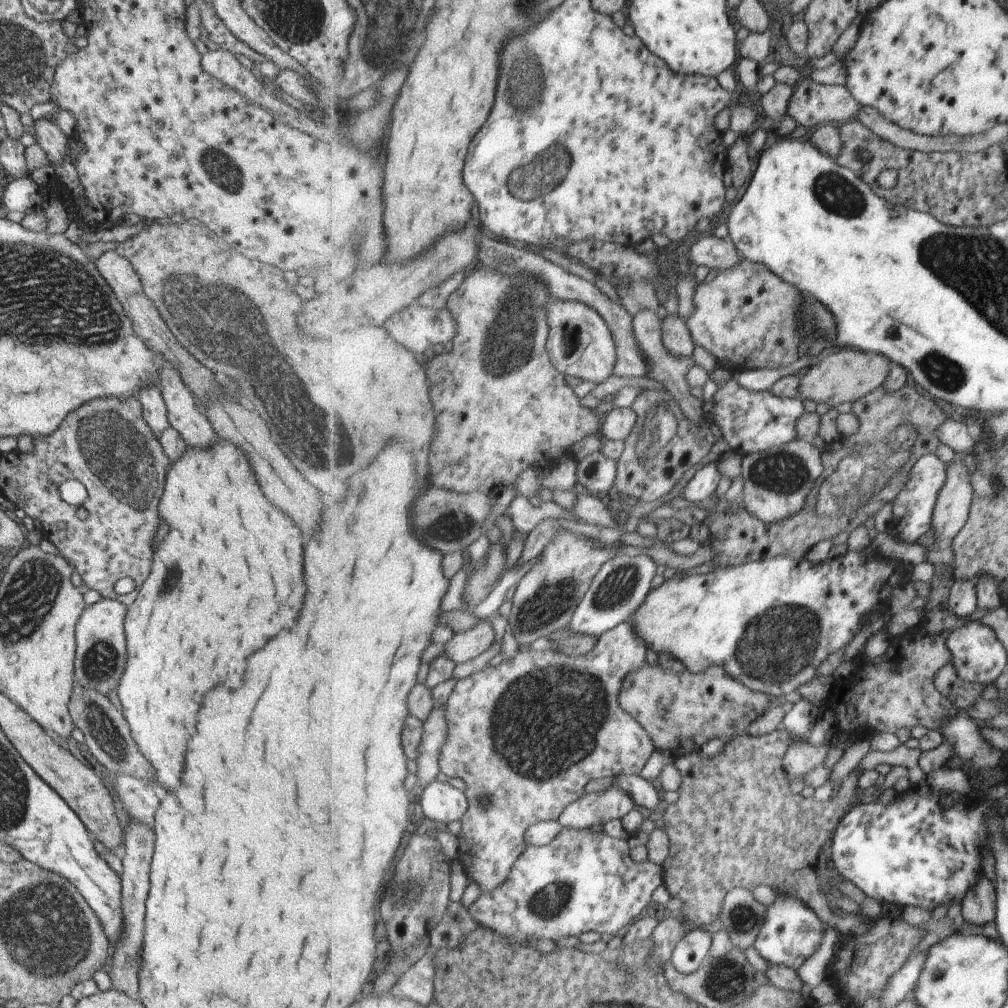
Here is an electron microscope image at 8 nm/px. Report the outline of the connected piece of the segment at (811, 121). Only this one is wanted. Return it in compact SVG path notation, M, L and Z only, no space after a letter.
M804 78L798 84L787 102L787 114L797 122L797 125L805 126L810 133L819 126L829 123L840 127L851 120L859 120L862 108L865 107L853 96L847 84L820 85L810 78Z

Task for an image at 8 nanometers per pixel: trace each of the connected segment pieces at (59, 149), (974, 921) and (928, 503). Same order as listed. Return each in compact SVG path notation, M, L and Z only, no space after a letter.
M41 117L33 121L33 126L29 132L34 137L34 142L47 155L51 166L61 163L67 140L55 122L47 117Z
M983 873L980 875L980 882L973 891L967 894L961 904L960 920L969 922L971 928L982 928L987 922L994 922L996 894L991 880Z
M934 454L922 456L915 468L912 469L910 482L907 483L906 488L897 500L893 502L893 519L903 542L917 542L925 532L933 529L934 510L938 506L938 498L942 488L946 486L947 471L948 464Z

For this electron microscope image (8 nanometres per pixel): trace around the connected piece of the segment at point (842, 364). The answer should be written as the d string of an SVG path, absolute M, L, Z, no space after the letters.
M845 347L824 356L820 362L803 371L800 398L803 401L809 399L816 403L833 404L833 406L843 404L843 402L856 403L876 388L883 386L893 365L890 358L883 353Z

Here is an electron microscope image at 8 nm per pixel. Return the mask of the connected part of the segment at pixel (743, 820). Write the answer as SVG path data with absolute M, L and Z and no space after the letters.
M782 726L782 728L777 729L775 732L762 735L761 737L753 737L752 735L745 734L737 735L733 740L728 741L724 747L724 751L712 758L703 758L703 756L700 756L698 753L687 753L683 757L675 758L675 764L683 775L683 784L678 790L678 801L665 806L666 824L664 828L670 838L670 855L662 866L664 867L665 885L668 888L668 892L671 894L671 897L679 898L683 902L682 910L678 914L681 916L682 920L688 923L688 926L690 926L690 924L692 928L709 926L713 920L717 920L717 917L721 914L724 900L727 894L729 894L729 891L733 890L733 888L739 886L751 890L761 884L777 890L777 894L787 893L788 895L795 895L803 899L812 909L815 909L815 912L823 921L827 920L827 922L833 924L833 926L837 926L837 924L841 922L841 918L839 918L840 913L832 903L831 897L821 891L819 876L817 876L817 864L819 864L819 854L821 848L823 848L823 844L829 840L831 832L836 830L842 817L854 806L856 797L859 795L859 789L853 788L853 782L851 782L851 786L849 786L849 784L843 786L843 792L841 792L839 798L832 798L828 801L817 801L813 800L812 797L803 798L799 793L793 794L793 792L791 792L791 778L788 772L784 770L784 764L782 763L782 758L786 755L791 740L792 734L788 732L787 728Z

